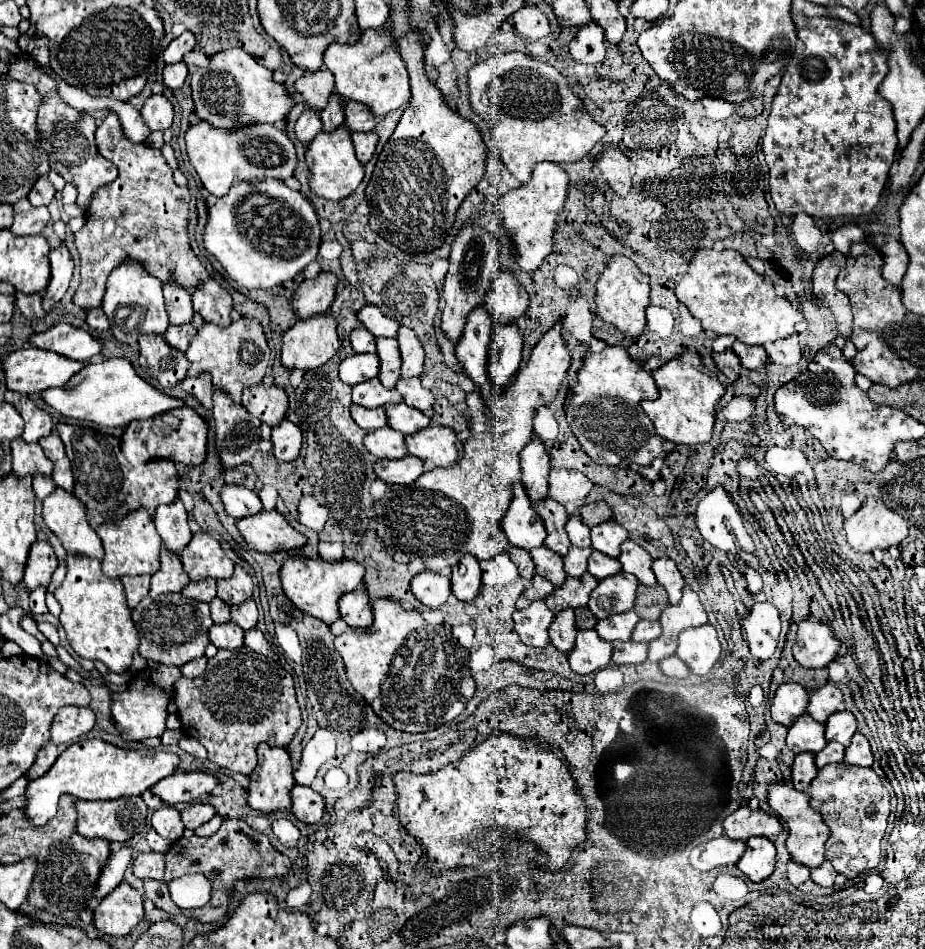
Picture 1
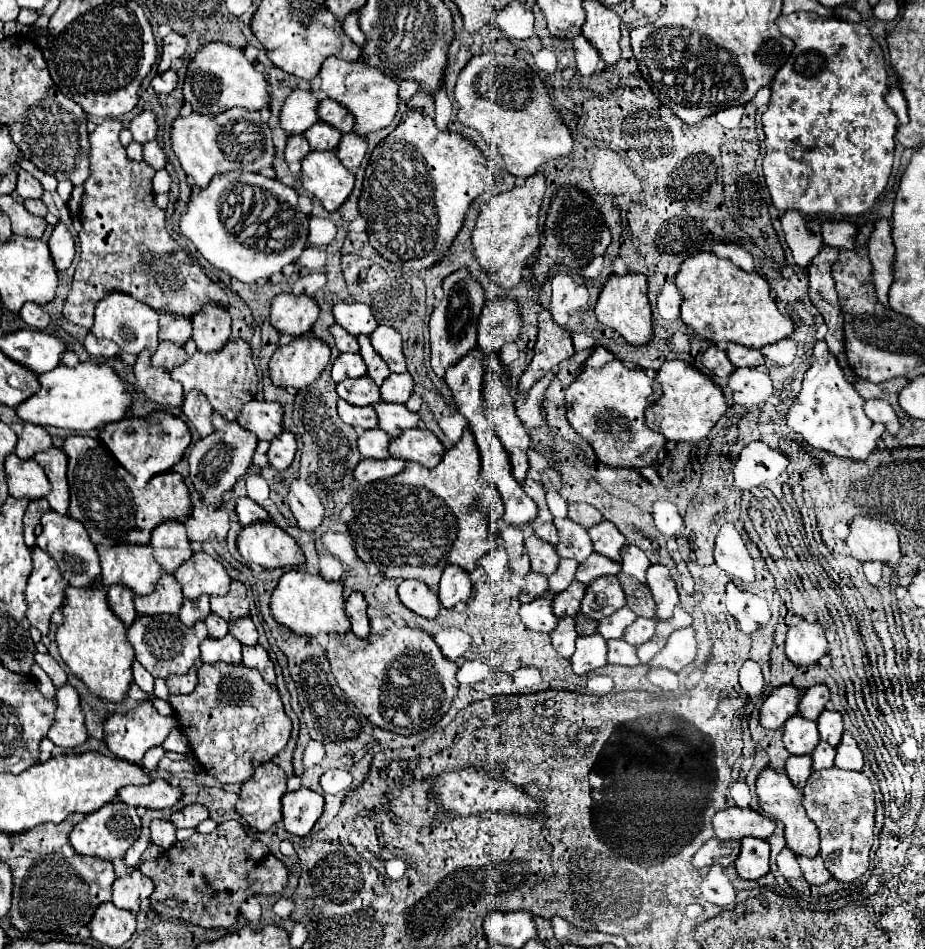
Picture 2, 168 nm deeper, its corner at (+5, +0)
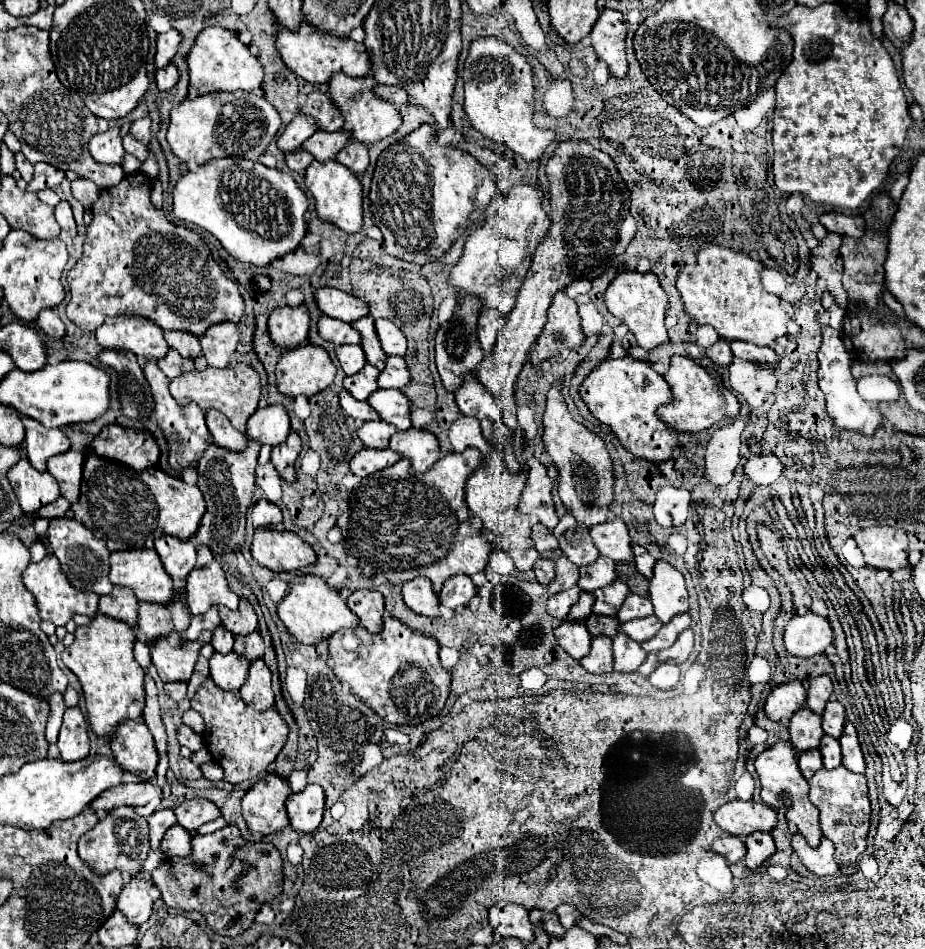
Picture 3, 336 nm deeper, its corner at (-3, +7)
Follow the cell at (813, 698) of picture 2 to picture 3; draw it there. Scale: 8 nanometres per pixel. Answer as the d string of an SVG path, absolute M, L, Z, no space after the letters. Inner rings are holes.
M816 676L814 680L810 680L806 704L812 712L822 714L826 702L830 700L830 696L832 696L832 682L830 682L828 676Z

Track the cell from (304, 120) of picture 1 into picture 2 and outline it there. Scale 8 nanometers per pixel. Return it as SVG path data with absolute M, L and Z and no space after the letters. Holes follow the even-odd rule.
M288 135L288 145L286 145L286 161L300 161L310 153L310 143L304 135Z

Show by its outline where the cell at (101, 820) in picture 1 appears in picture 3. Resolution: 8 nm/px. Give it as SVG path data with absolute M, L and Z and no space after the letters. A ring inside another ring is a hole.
M122 806L122 808L116 808L114 812L108 812L106 818L100 820L78 842L78 856L98 876L108 874L112 870L120 870L120 872L128 872L130 876L136 876L140 872L148 852L150 852L148 822L142 816L138 816L136 810L130 806Z

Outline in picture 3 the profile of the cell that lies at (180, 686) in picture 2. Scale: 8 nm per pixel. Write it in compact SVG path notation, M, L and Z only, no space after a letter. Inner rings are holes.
M164 684L164 692L174 700L174 702L180 702L186 698L186 684Z

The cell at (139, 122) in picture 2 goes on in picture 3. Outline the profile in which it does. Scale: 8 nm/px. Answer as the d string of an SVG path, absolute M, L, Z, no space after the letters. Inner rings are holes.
M142 118L142 120L136 120L136 122L132 122L132 128L130 128L130 134L138 140L138 142L142 142L144 146L148 146L148 142L150 142L150 118Z

